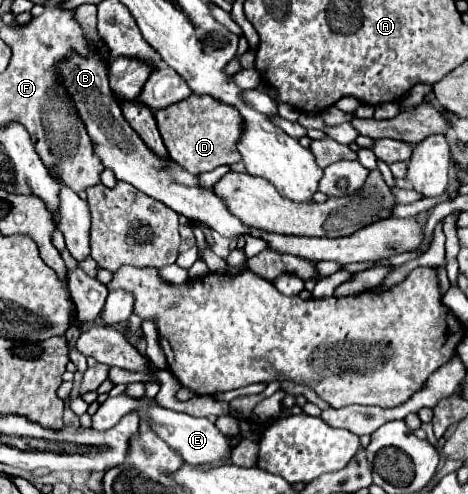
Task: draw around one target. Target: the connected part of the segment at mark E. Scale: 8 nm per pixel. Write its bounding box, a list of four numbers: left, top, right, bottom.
[135,395,231,465]

